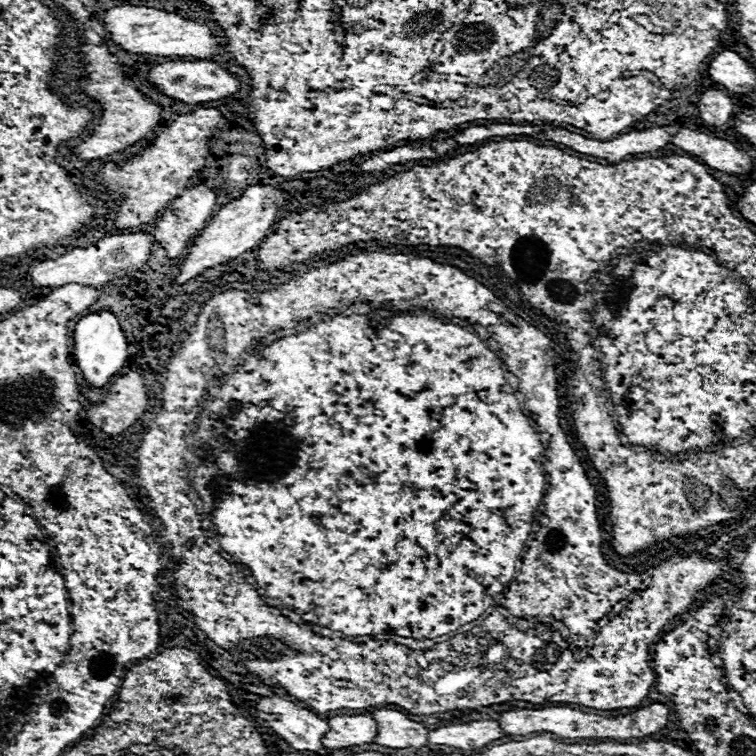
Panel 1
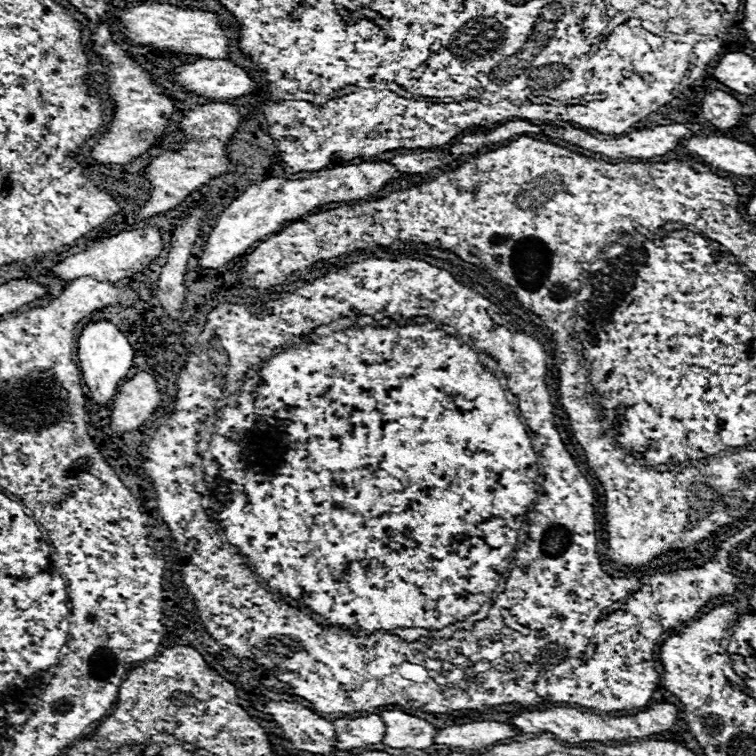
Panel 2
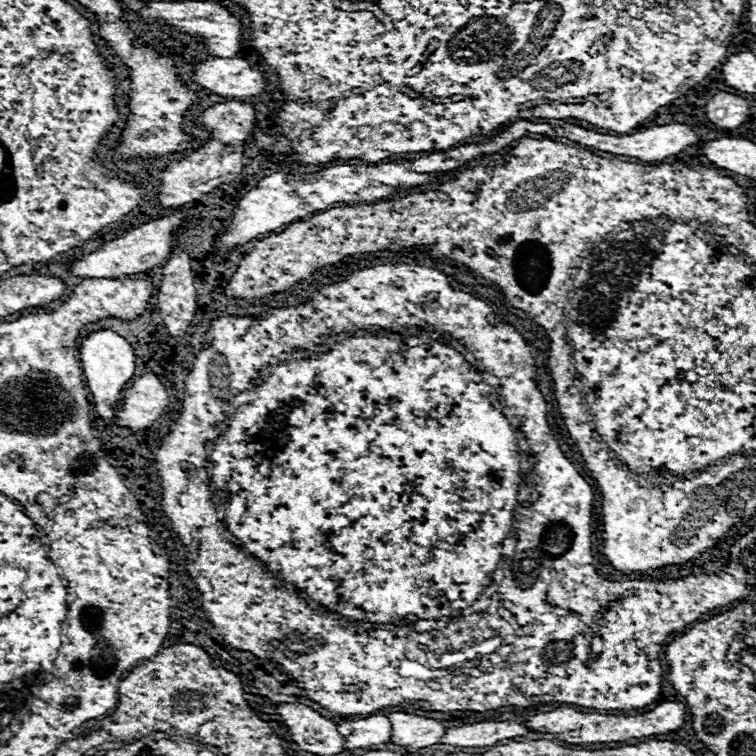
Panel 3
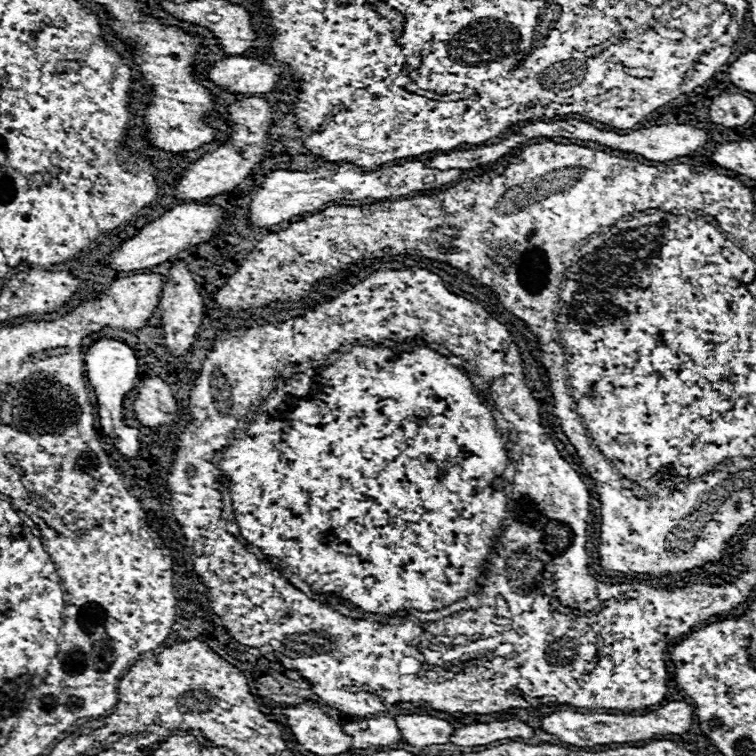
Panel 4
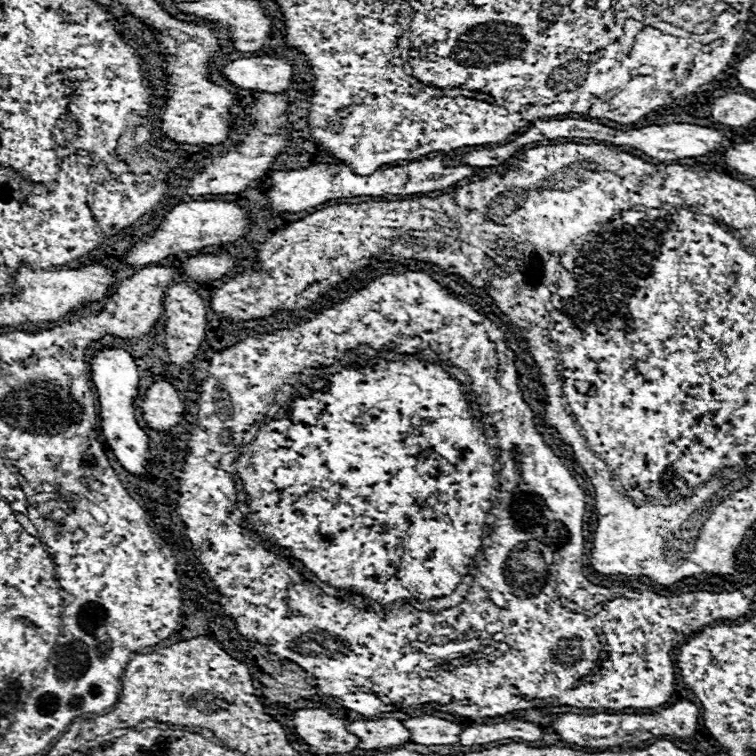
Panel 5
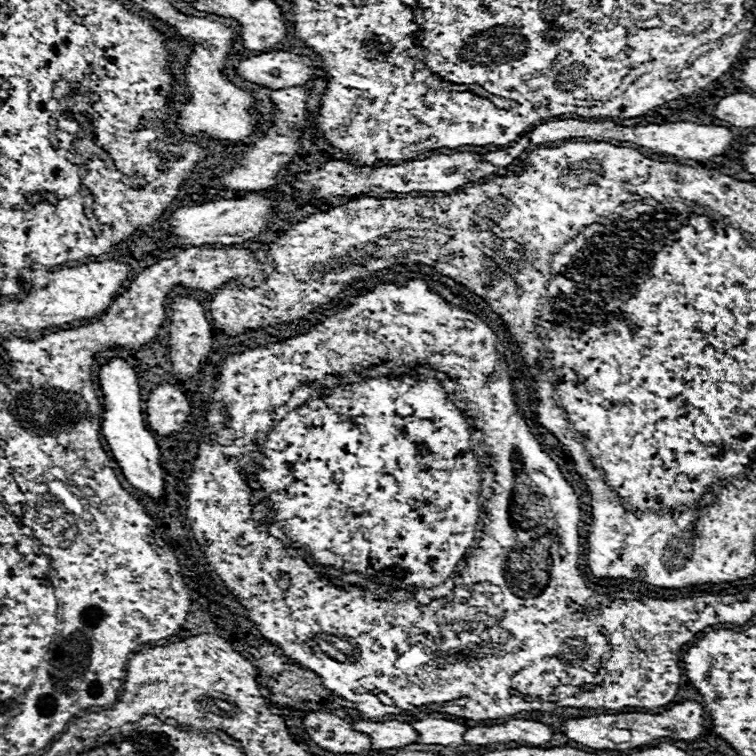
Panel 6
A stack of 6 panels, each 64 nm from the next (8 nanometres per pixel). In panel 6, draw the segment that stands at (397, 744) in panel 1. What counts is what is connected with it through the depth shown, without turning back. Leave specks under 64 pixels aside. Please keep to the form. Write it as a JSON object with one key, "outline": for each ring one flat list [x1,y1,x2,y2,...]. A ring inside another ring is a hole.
{"outline":[[426,718,412,722,412,728,418,732,420,744,440,744,440,746,462,746,466,726,444,720,444,718]]}

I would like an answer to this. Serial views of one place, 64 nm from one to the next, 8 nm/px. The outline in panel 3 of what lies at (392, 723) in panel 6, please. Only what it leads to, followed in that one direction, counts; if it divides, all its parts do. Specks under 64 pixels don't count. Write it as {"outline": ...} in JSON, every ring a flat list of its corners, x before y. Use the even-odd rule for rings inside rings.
{"outline":[[372,714,362,720,342,720,338,732,346,736,346,750,368,748,372,744,390,744,392,724,386,716]]}

